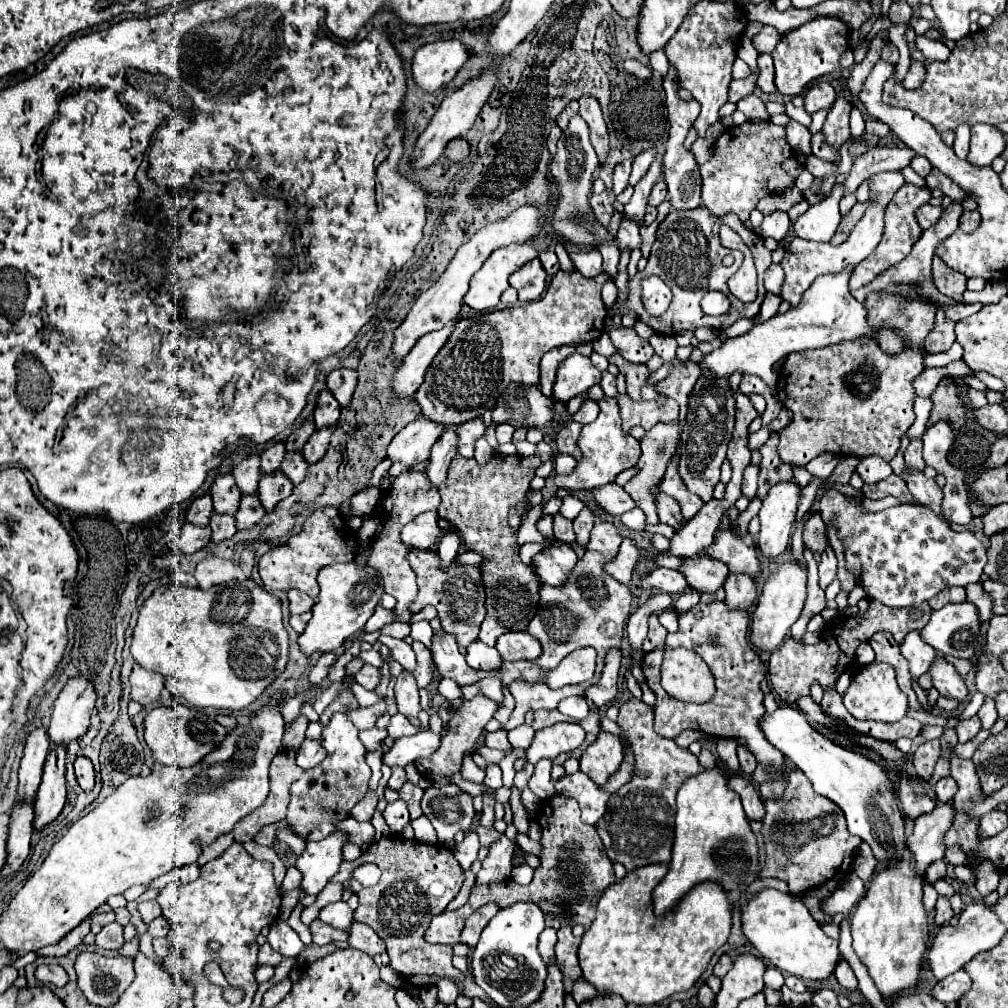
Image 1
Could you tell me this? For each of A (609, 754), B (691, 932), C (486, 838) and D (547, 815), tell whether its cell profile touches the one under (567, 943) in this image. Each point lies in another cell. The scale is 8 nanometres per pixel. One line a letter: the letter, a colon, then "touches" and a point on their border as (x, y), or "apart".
A: apart
B: touches (577, 957)
C: apart
D: touches (564, 925)

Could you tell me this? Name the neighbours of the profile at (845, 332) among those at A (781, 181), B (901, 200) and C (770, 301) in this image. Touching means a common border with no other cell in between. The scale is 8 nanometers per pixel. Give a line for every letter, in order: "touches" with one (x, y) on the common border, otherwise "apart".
A: apart
B: touches (848, 280)
C: touches (769, 318)

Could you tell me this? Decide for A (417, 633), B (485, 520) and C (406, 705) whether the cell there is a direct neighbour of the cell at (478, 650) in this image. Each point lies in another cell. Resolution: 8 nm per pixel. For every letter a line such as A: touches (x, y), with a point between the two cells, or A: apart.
A: apart
B: touches (486, 643)
C: apart

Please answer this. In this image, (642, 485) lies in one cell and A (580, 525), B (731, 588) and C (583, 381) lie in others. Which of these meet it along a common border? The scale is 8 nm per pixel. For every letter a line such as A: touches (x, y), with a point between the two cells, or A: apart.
A: apart
B: apart
C: apart

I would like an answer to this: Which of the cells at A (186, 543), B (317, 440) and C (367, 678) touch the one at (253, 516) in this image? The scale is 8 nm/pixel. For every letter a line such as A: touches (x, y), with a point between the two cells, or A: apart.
A: apart
B: apart
C: apart

